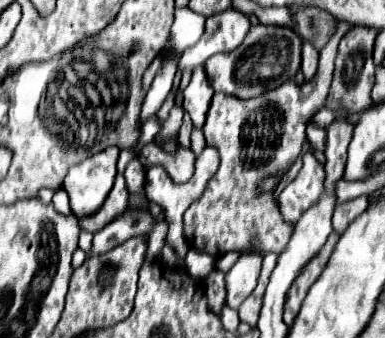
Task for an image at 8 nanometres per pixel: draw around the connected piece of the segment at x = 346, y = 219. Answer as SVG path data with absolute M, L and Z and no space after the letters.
M361 197L345 201L345 203L337 203L335 215L333 215L333 229L337 233L343 233L349 227L349 223L361 215L363 209L365 209L365 201L361 201Z

